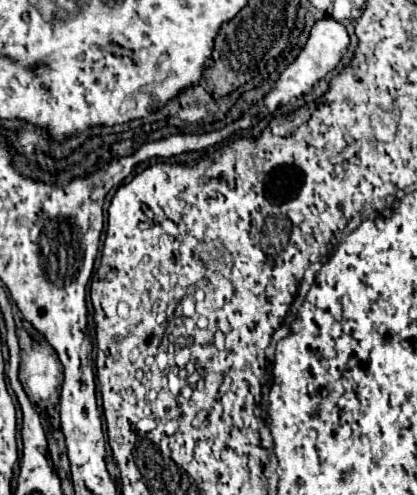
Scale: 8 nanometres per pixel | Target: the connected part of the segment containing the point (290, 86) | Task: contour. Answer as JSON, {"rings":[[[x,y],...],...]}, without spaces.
{"rings":[[[334,19],[318,21],[312,27],[310,39],[308,39],[306,47],[302,49],[302,55],[298,55],[298,59],[290,67],[286,67],[286,71],[278,79],[278,85],[262,101],[262,105],[266,107],[268,113],[274,113],[280,107],[288,105],[290,101],[294,101],[294,99],[298,99],[302,95],[308,95],[322,77],[326,77],[330,71],[334,71],[338,67],[338,63],[342,61],[342,53],[348,49],[348,45],[350,45],[350,37],[348,37],[348,31],[346,31],[346,27],[342,23],[338,23]]]}

